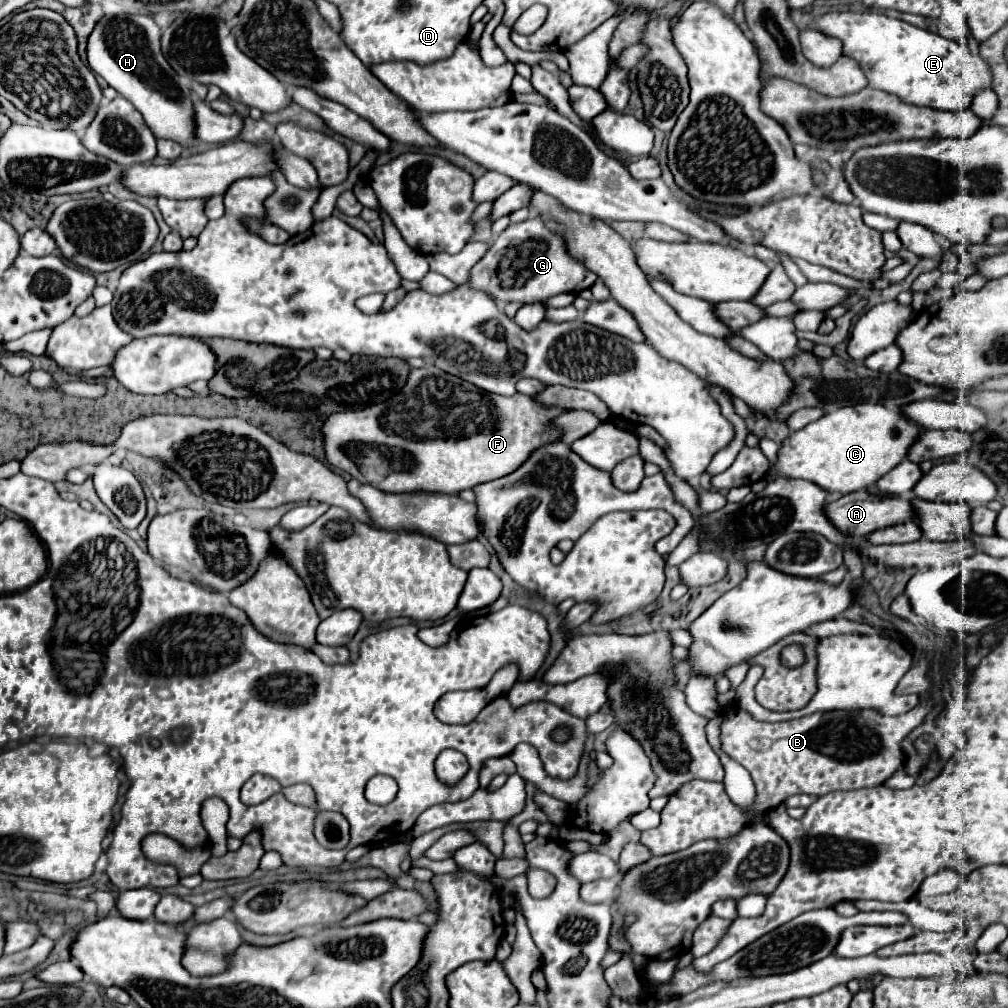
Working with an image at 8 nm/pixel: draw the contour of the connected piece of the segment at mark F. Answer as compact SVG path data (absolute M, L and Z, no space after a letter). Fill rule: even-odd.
M423 366L409 372L405 388L401 388L401 392L391 400L367 406L363 410L335 412L327 416L321 426L321 436L325 442L327 462L349 472L363 484L371 484L383 492L425 490L457 494L459 490L473 488L475 484L511 474L529 458L535 448L559 440L559 432L547 424L561 412L563 410L545 408L525 394L515 394L509 398L489 394L435 366Z

